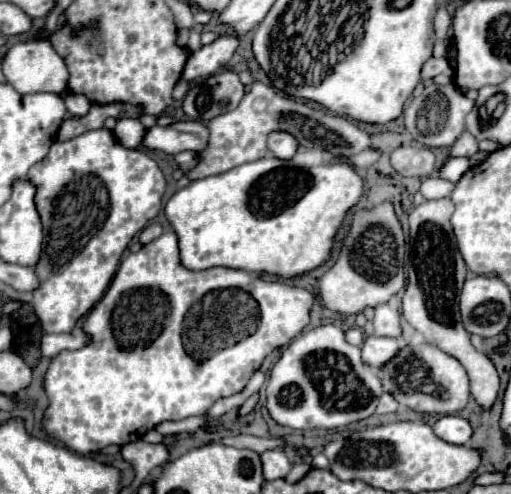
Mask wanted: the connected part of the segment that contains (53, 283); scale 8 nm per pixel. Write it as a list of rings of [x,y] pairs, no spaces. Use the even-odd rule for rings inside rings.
[[[109,129],[87,131],[63,143],[55,141],[47,157],[33,165],[27,177],[37,187],[35,203],[45,229],[45,249],[33,267],[39,279],[39,287],[33,291],[33,309],[45,333],[69,333],[77,319],[103,297],[131,239],[159,213],[165,177],[149,155],[139,149],[125,149]]]

